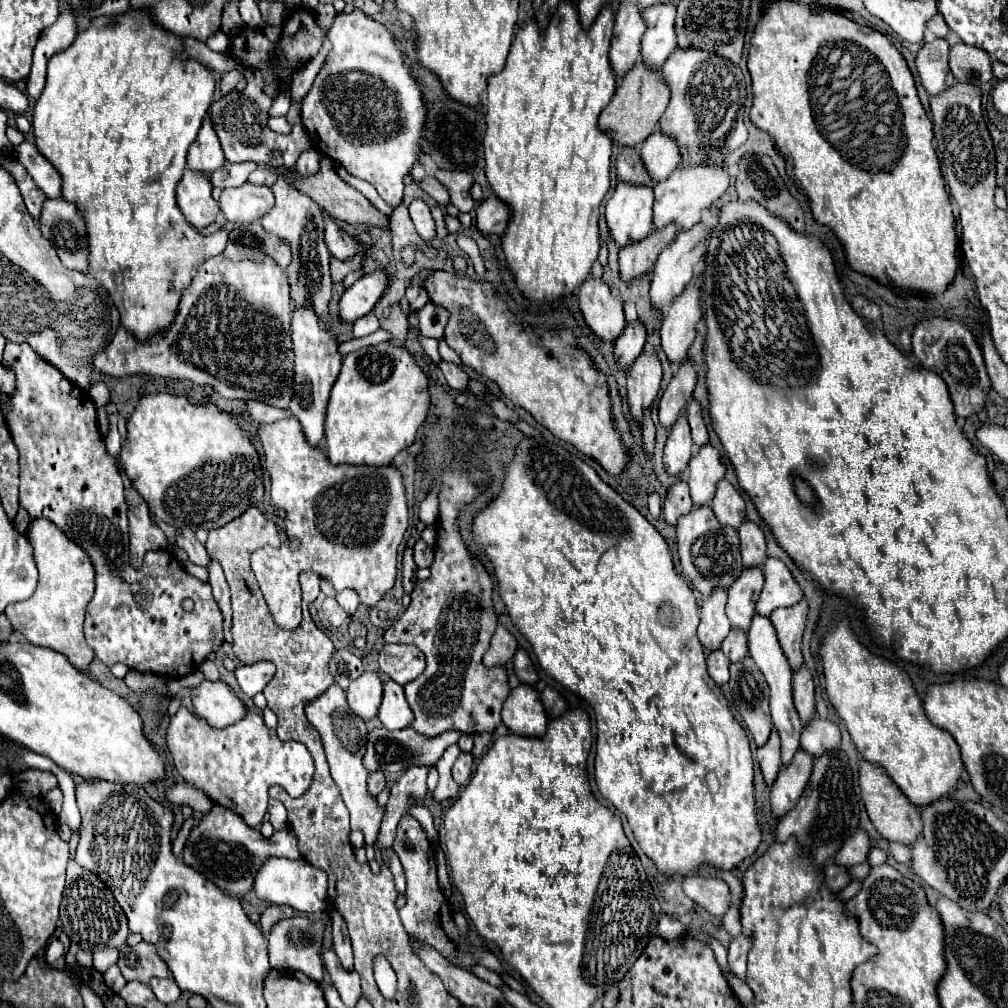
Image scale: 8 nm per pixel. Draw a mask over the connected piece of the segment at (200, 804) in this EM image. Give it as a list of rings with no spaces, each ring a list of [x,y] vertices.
[[[177,783],[173,789],[169,789],[167,799],[171,803],[177,803],[177,805],[189,805],[189,807],[193,807],[195,811],[199,811],[203,815],[209,813],[213,809],[213,805],[215,805],[209,799],[209,795],[205,795],[205,791],[199,791],[197,787],[185,785],[185,783]]]

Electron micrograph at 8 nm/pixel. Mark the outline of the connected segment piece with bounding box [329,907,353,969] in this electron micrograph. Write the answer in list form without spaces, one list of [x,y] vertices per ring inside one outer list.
[[[329,907],[329,909],[333,913],[333,921],[331,921],[333,949],[337,953],[341,965],[345,969],[351,969],[353,967],[353,951],[351,951],[351,941],[349,941],[349,935],[347,935],[347,927],[343,923],[343,917],[333,907]]]

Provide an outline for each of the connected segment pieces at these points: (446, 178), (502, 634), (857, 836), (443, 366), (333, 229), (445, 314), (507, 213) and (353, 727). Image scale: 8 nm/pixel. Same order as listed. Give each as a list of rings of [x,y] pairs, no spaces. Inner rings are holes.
[[[437,171],[435,175],[443,185],[445,189],[449,191],[451,195],[451,203],[461,211],[461,213],[469,213],[473,207],[475,207],[475,201],[471,199],[469,195],[469,189],[471,185],[475,183],[473,177],[469,173],[451,173],[451,171]]]
[[[497,625],[491,639],[491,647],[483,655],[485,665],[493,667],[499,663],[507,663],[515,655],[515,651],[517,651],[517,639],[503,625]]]
[[[855,829],[855,833],[851,835],[851,839],[847,839],[847,841],[843,843],[843,847],[837,851],[835,861],[837,861],[839,865],[853,867],[853,865],[857,865],[857,863],[867,861],[869,849],[871,849],[871,841],[869,841],[867,831]]]
[[[441,361],[439,363],[439,369],[443,371],[445,379],[447,379],[447,385],[455,391],[469,391],[469,375],[463,371],[463,367],[457,367],[455,363],[447,363],[447,361]]]
[[[323,213],[323,217],[325,217],[325,243],[331,255],[341,261],[353,259],[359,253],[359,243],[351,235],[347,235],[341,227],[337,227],[337,223],[327,213]]]
[[[429,301],[422,309],[414,313],[419,320],[419,330],[422,335],[441,339],[443,329],[449,321],[449,311],[443,305],[437,305]]]
[[[491,195],[477,207],[477,227],[483,235],[503,235],[511,221],[511,209],[507,203]]]
[[[335,683],[331,685],[325,695],[321,695],[319,699],[311,701],[311,705],[305,707],[307,719],[309,723],[319,731],[321,739],[323,739],[323,747],[325,747],[325,755],[331,767],[331,777],[335,781],[335,785],[341,791],[341,797],[351,813],[351,829],[361,829],[365,835],[365,843],[367,845],[375,845],[377,837],[379,837],[379,825],[381,819],[385,815],[385,809],[377,803],[377,797],[373,797],[367,791],[367,775],[369,771],[363,767],[363,743],[367,743],[367,725],[365,721],[355,715],[345,699],[345,691]]]

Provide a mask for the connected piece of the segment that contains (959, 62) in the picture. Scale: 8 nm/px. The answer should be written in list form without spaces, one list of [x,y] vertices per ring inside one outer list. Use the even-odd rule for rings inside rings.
[[[957,43],[951,47],[949,65],[959,83],[983,85],[993,79],[991,57],[983,49],[965,43]]]

